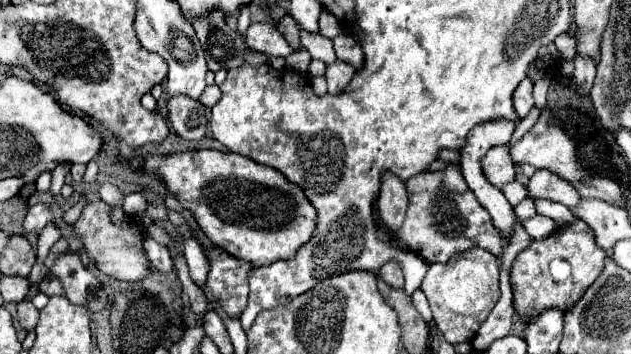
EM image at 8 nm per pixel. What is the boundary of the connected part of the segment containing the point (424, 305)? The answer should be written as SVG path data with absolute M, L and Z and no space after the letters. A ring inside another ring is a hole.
M421 287L411 295L411 299L413 299L413 305L419 309L419 313L423 315L423 319L427 321L427 325L429 325L429 329L431 329L431 333L439 333L439 329L437 329L437 325L435 325L435 321L433 321L433 315L431 315L431 309L429 309L429 301L427 301L427 297L425 297L425 293L421 291Z

